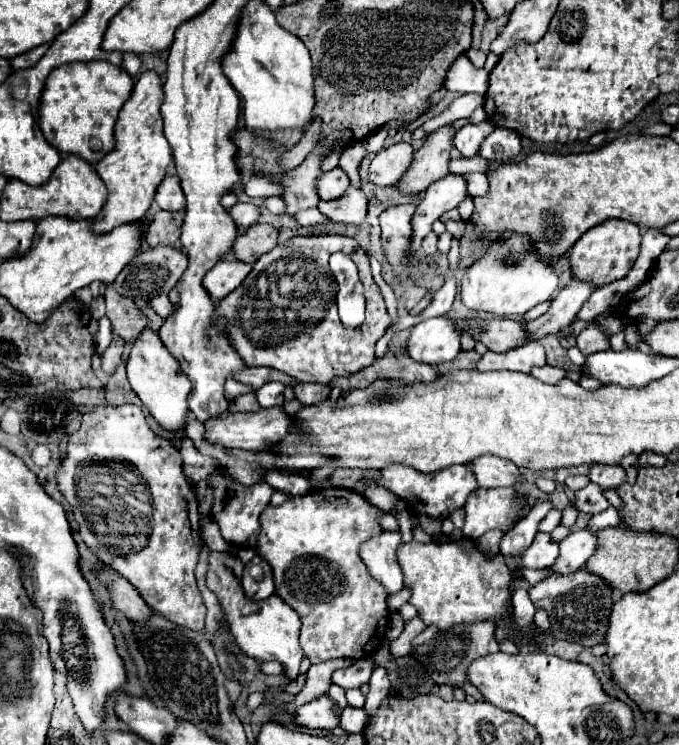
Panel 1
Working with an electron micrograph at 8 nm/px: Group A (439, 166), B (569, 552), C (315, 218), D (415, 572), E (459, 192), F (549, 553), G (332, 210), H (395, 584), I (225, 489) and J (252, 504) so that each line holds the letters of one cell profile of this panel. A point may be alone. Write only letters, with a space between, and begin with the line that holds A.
A
B
C
D
E
F
G
H
I J

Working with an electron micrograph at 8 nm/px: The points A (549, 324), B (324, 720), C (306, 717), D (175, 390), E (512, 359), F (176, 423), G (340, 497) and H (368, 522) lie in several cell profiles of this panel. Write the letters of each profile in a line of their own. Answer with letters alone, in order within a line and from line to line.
A
B C
D F
E
G H

